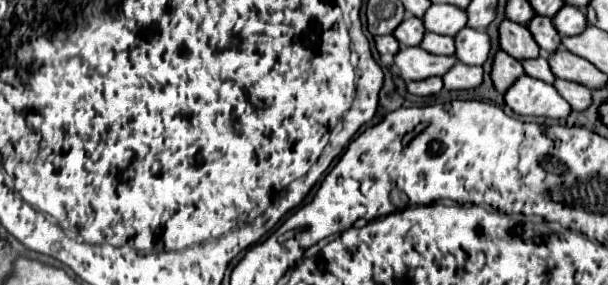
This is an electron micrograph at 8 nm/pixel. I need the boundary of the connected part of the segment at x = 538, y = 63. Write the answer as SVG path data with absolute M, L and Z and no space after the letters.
M546 54L538 56L538 58L530 58L530 60L522 60L522 68L528 76L532 78L540 78L540 80L546 80L548 84L554 84L554 74L552 70L548 68L548 60L546 60Z

